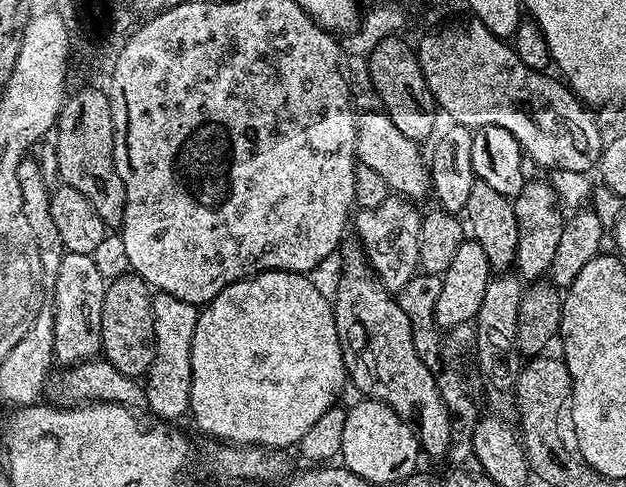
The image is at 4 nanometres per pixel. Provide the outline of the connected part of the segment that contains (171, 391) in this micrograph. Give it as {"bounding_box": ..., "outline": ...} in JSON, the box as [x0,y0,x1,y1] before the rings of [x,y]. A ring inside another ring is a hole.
{"bounding_box":[144,292,197,422],"outline":[[[157,292],[152,299],[154,311],[154,335],[156,350],[151,367],[148,368],[144,385],[144,397],[148,400],[151,412],[155,416],[169,422],[175,422],[189,412],[190,383],[192,382],[192,364],[190,351],[194,339],[197,306],[182,303],[182,299],[174,299],[174,295]],[[148,381],[148,382],[147,382]]]}

